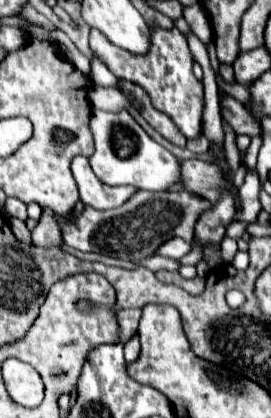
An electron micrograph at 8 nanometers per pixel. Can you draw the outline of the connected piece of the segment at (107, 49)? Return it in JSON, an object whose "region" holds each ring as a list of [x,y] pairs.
{"region":[[[91,29],[91,51],[95,53],[95,57],[99,57],[101,63],[107,65],[107,69],[117,77],[117,79],[125,79],[131,81],[139,87],[143,87],[151,99],[151,105],[165,113],[175,127],[187,137],[187,139],[195,139],[197,135],[201,135],[201,117],[203,117],[203,107],[205,107],[205,99],[203,99],[203,83],[199,79],[195,79],[193,75],[193,57],[189,53],[185,35],[179,29],[153,29],[151,33],[151,49],[147,55],[127,55],[127,51],[111,45],[107,41],[107,37],[101,35],[101,31]]]}

